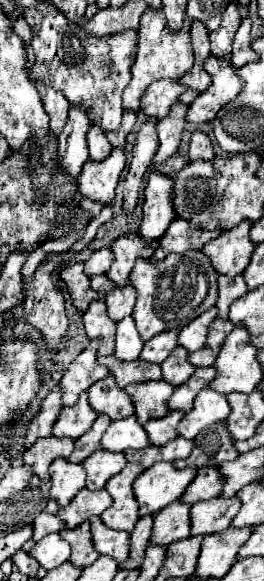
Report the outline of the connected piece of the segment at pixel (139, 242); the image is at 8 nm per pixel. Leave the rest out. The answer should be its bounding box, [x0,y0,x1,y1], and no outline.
[106,234,156,286]

